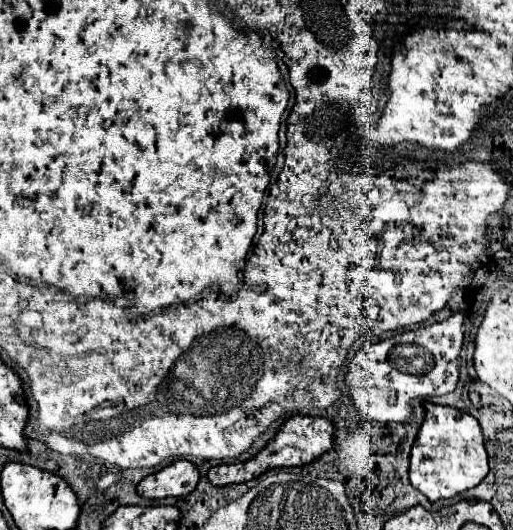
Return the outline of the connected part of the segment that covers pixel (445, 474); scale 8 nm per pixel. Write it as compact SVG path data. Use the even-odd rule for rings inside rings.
M422 402L426 416L416 436L410 456L410 482L430 502L454 498L456 494L478 486L488 474L488 458L478 420L454 406Z

